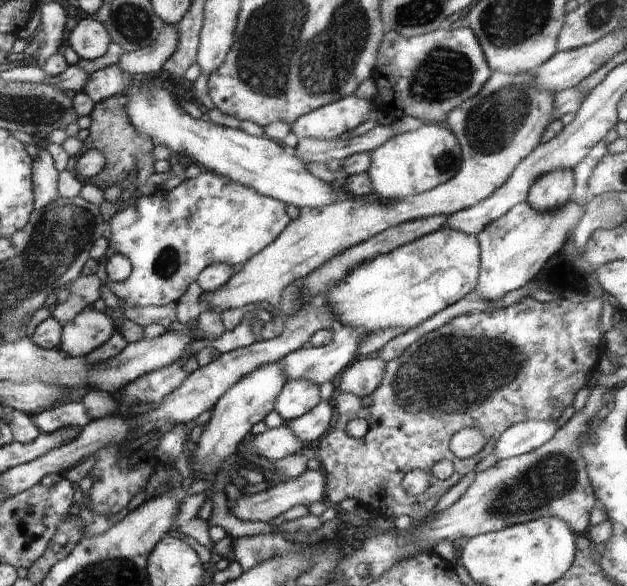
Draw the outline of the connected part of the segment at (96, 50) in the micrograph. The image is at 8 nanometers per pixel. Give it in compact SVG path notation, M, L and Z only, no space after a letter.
M90 16L77 21L69 34L70 47L80 59L97 60L107 52L110 42L110 36L104 24L93 20Z

